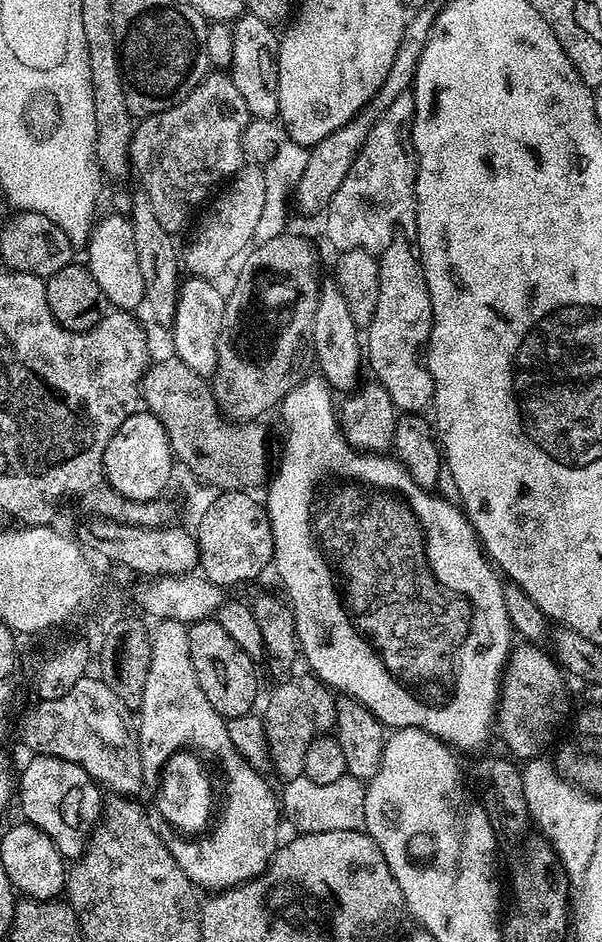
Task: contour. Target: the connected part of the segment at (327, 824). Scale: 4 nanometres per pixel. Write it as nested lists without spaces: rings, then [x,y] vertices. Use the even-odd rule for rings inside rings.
[[[348,773],[335,782],[318,786],[301,774],[296,779],[287,781],[281,793],[280,805],[285,818],[299,833],[322,833],[330,830],[354,830],[361,832],[365,826],[365,783]]]

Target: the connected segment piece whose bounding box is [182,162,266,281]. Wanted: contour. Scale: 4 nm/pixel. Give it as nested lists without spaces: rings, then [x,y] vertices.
[[[252,162],[241,165],[239,171],[220,191],[222,192],[218,192],[207,205],[208,210],[201,213],[201,220],[192,238],[185,250],[184,247],[182,250],[182,264],[187,273],[210,281],[218,280],[230,262],[251,245],[250,240],[259,231],[266,200],[263,167]]]

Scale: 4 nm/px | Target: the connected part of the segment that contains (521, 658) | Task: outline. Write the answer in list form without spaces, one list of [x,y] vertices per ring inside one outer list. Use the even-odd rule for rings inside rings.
[[[526,642],[515,645],[509,653],[502,677],[501,695],[497,701],[496,728],[515,759],[539,757],[554,736],[554,726],[561,722],[568,698],[565,675],[555,659],[537,645]]]

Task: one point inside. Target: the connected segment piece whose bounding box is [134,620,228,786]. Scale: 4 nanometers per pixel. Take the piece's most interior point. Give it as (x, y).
(173, 710)

